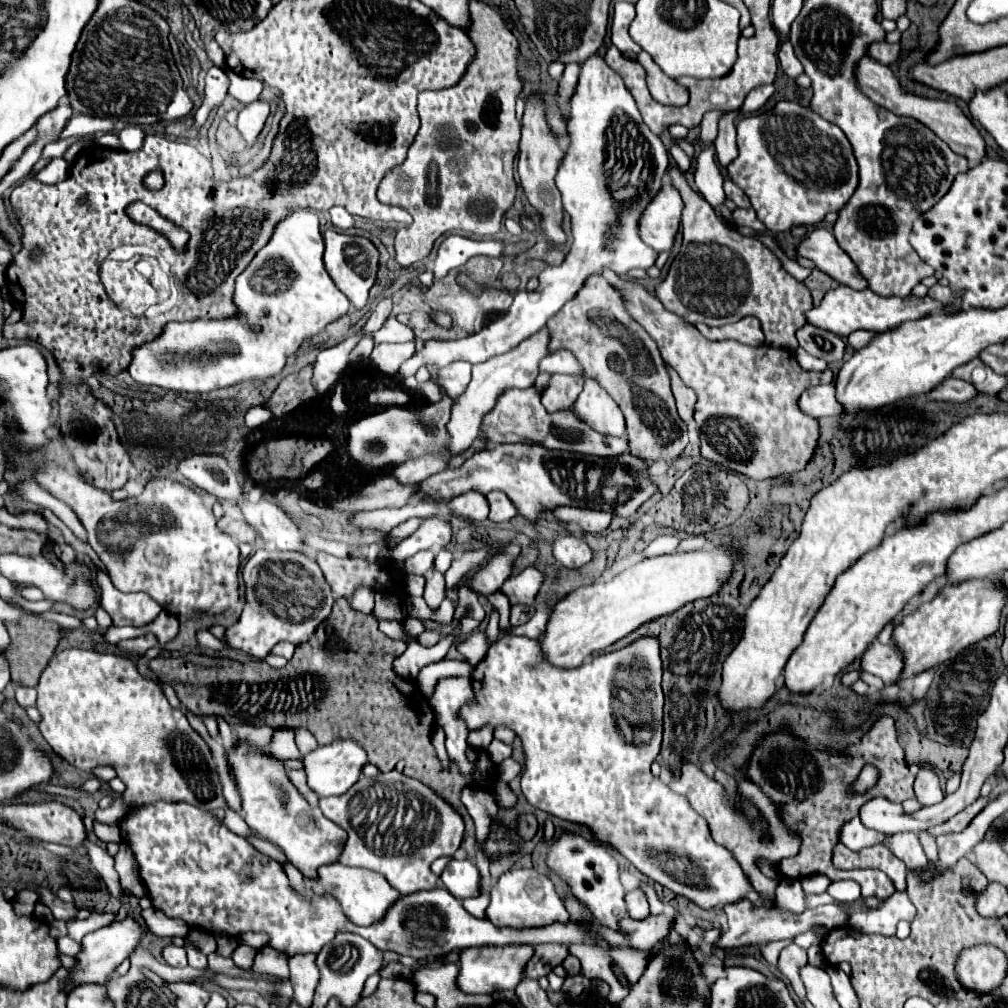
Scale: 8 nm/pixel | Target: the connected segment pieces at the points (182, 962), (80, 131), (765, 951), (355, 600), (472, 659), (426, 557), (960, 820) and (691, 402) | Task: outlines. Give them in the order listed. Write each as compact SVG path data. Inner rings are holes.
M166 945L166 947L162 949L162 957L164 957L164 961L166 961L168 965L172 965L172 967L186 967L186 965L188 965L188 961L186 961L186 957L184 957L184 947Z
M72 115L66 129L62 131L60 139L72 137L72 135L96 135L96 133L116 133L116 123L110 119L100 117L88 117L88 115Z
M784 939L784 941L772 941L772 943L766 943L764 947L760 947L762 957L764 957L768 963L778 963L778 951L782 951L782 947L786 947L788 943L792 943L792 941Z
M368 587L356 589L356 593L350 597L352 607L362 611L362 613L372 613L374 611L374 593Z
M484 631L472 633L472 635L468 635L466 639L462 639L462 641L458 643L458 651L464 655L464 659L466 659L470 665L480 663L480 659L486 655L486 649L488 649L488 645L486 645L486 635L484 635Z
M422 551L414 557L410 557L406 561L406 571L408 573L414 573L414 575L424 575L428 569L432 569L432 563L434 563L434 553L432 551Z
M980 797L975 803L963 809L945 823L932 827L927 831L935 837L941 834L958 833L967 827L972 819L984 808L986 803L988 803L986 797Z
M670 369L670 377L672 377L672 391L676 397L676 405L678 405L678 415L683 421L690 421L694 417L694 405L696 405L696 395L690 387L686 387L682 383L682 379L676 375L676 371Z

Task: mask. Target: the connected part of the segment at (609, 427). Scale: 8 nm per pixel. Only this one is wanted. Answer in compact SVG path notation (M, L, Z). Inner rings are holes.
M584 377L584 389L572 405L588 425L596 425L600 433L612 433L614 437L624 435L624 415L618 403L606 393L606 389L592 377Z

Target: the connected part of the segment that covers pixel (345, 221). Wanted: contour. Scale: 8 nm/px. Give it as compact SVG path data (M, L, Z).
M334 206L330 209L332 224L340 229L348 229L354 225L354 218L342 206Z

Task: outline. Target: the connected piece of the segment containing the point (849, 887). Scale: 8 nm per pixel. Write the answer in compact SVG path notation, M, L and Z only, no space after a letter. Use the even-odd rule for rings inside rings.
M836 881L830 885L828 893L836 899L836 901L858 901L860 895L860 885L856 881Z

